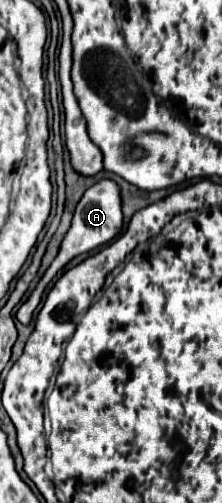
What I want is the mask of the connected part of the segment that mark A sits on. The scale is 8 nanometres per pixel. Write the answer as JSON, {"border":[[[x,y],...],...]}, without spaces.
{"border":[[[100,180],[96,182],[94,186],[90,186],[84,196],[80,198],[78,206],[76,206],[76,212],[74,212],[74,218],[72,218],[72,224],[70,224],[70,230],[66,232],[62,244],[60,244],[60,250],[58,250],[58,256],[54,258],[54,262],[50,264],[50,268],[44,272],[42,280],[36,284],[36,288],[32,290],[32,294],[28,296],[28,300],[18,308],[16,312],[16,318],[22,322],[22,324],[28,324],[32,320],[32,312],[36,310],[36,306],[40,304],[42,300],[42,294],[48,286],[48,282],[56,276],[56,272],[60,268],[64,268],[72,258],[80,256],[80,254],[86,254],[106,242],[110,242],[122,228],[122,210],[120,210],[120,190],[118,186],[112,182],[112,180]]]}

